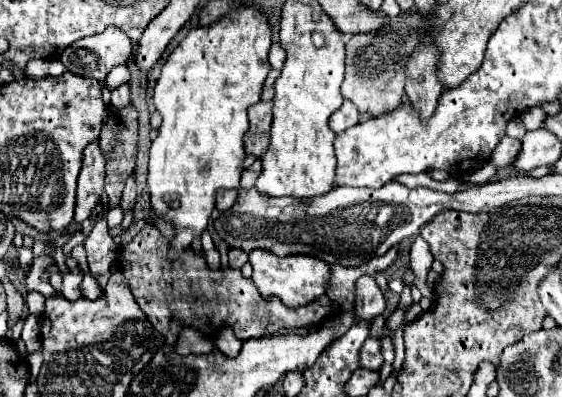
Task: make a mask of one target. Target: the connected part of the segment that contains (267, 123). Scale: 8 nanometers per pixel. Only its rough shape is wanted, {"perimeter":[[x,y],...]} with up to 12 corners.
{"perimeter":[[272,101],[248,108],[247,153],[269,149]]}

